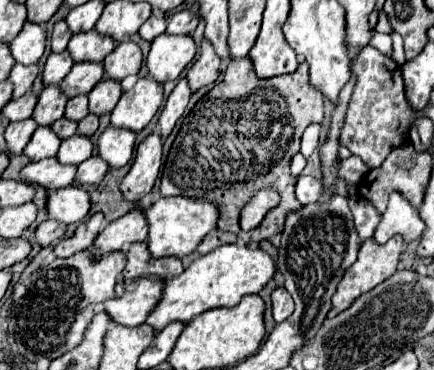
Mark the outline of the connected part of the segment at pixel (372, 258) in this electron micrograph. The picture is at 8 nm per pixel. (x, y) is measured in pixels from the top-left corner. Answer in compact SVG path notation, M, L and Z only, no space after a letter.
M393 236L387 244L377 244L373 238L365 240L361 244L361 250L359 250L359 258L357 262L345 272L335 296L333 296L333 308L331 308L331 316L337 316L339 312L347 310L349 304L353 304L361 294L373 290L377 284L385 282L389 276L395 274L397 270L397 264L399 264L399 258L401 258L401 250L403 250L403 236Z

